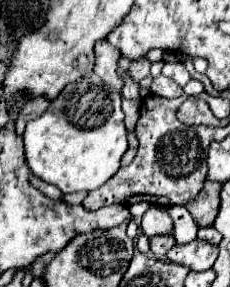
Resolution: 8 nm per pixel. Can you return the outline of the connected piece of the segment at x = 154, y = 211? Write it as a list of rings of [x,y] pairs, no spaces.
[[[151,204],[151,208],[143,214],[141,230],[145,236],[173,234],[173,220],[167,214],[167,208],[159,208],[157,204]]]

